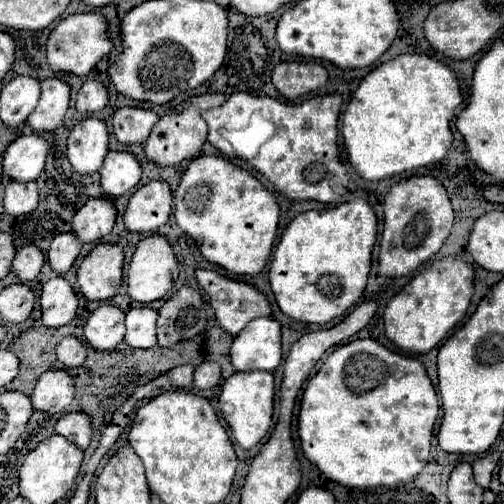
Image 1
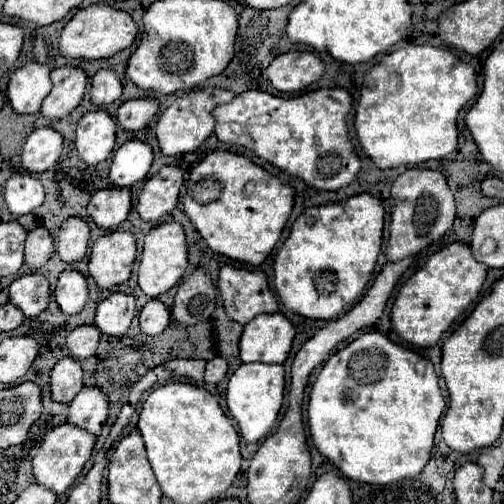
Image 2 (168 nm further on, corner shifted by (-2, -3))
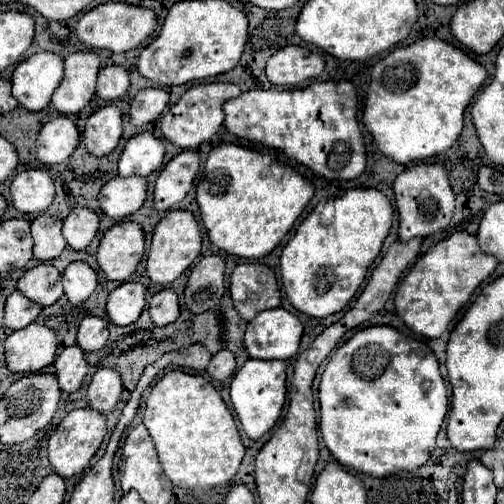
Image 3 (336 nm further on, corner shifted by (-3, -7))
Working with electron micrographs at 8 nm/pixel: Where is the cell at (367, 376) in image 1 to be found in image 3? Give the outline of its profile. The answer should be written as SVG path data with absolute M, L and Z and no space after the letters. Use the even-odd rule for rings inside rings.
M374 325L374 327L364 327L364 329L356 331L352 335L352 339L348 339L342 347L338 347L338 351L330 357L330 361L322 373L322 379L320 379L320 431L322 431L322 439L328 447L328 451L344 467L350 467L360 473L368 473L372 477L386 477L386 475L392 475L398 471L412 471L412 469L422 467L430 459L430 453L434 449L436 435L440 431L440 425L444 421L446 411L448 411L448 391L446 391L446 383L440 373L440 365L438 365L436 355L432 353L432 349L424 341L416 339L416 343L412 343L410 337L402 335L398 329L394 329L390 325Z

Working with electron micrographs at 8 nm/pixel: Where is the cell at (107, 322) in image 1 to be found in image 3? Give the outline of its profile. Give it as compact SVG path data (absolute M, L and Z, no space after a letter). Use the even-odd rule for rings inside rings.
M126 281L108 295L106 311L114 325L134 323L146 305L146 287L138 281Z

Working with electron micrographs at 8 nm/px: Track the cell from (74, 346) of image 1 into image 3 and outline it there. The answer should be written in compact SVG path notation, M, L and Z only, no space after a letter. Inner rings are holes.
M86 315L80 323L80 329L78 329L78 339L76 339L78 345L86 353L102 349L108 339L108 325L110 325L110 321L106 317Z

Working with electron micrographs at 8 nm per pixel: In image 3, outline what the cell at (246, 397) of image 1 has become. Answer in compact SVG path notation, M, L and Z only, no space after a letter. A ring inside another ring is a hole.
M248 359L244 367L236 371L230 385L230 395L236 415L242 423L242 429L248 433L250 439L260 439L280 419L286 401L286 363L280 359L272 359L272 361Z

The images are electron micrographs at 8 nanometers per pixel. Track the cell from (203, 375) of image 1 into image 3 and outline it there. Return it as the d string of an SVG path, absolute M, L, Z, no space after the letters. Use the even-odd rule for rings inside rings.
M220 349L220 351L212 357L212 361L210 361L210 365L208 365L206 371L210 373L212 379L224 381L224 379L228 379L228 377L234 373L234 369L236 369L234 353L232 353L230 349Z

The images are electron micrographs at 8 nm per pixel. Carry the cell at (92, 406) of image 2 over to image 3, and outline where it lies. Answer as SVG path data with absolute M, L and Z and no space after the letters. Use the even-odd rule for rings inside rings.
M102 367L94 373L90 387L88 387L88 399L90 407L106 415L112 411L122 395L122 377L116 369Z

